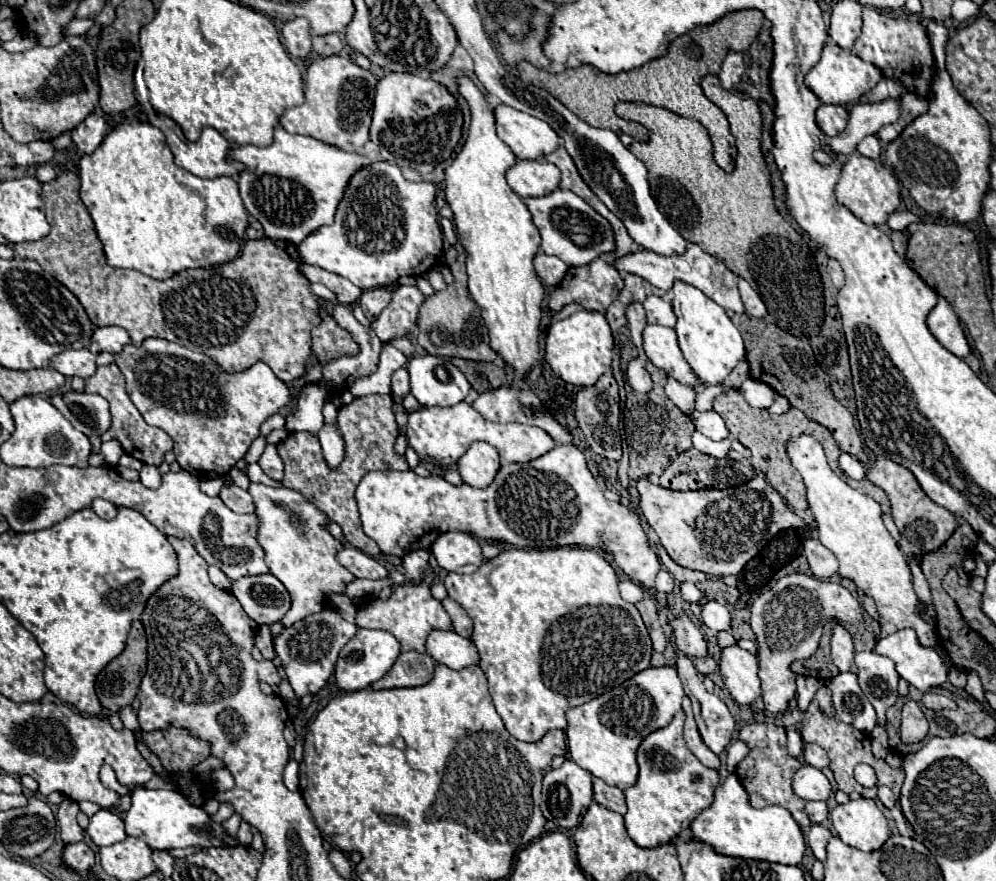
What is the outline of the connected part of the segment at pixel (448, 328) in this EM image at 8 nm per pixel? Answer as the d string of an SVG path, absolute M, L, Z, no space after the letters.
M455 245L455 247L459 253L457 261L451 263L451 269L455 269L455 283L423 301L419 309L419 319L417 319L417 325L419 325L417 341L431 355L463 357L473 361L495 361L497 353L489 349L487 329L481 319L481 313L477 305L473 305L473 301L467 297L469 293L467 293L467 273L465 273L465 251L461 249L461 245Z

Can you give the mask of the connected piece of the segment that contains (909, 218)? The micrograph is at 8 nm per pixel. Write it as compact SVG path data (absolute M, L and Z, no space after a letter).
M895 211L889 219L887 219L887 225L889 229L895 229L895 231L905 231L907 225L915 223L915 221L921 221L917 215L909 213L909 211Z

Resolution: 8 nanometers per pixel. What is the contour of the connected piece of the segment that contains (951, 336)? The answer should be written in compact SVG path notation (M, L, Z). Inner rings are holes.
M939 297L939 303L927 317L927 325L929 325L931 333L935 335L935 339L945 349L949 349L953 355L957 355L957 357L971 355L971 347L965 339L961 323L959 323L953 307L945 299Z

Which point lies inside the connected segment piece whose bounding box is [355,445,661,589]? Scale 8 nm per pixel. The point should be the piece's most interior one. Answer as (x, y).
(552, 501)

